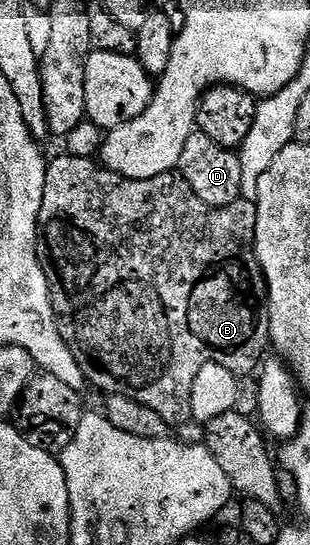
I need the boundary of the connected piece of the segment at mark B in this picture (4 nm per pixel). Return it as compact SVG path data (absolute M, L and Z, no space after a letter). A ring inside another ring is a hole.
M63 154L64 156L51 157L48 160L48 169L46 170L46 186L42 194L42 210L40 211L40 223L38 225L40 235L42 237L42 248L46 253L47 263L50 265L50 280L53 285L64 296L59 294L53 295L52 305L56 308L56 315L60 321L60 333L66 342L66 346L70 346L70 350L76 356L78 366L84 371L84 379L90 385L93 384L96 388L101 388L104 394L111 394L113 396L125 396L126 398L134 398L138 402L142 402L142 406L150 406L150 410L156 411L162 418L162 422L166 422L170 426L176 424L189 423L192 420L192 407L190 406L190 394L194 394L194 378L198 374L198 370L202 370L202 366L207 364L217 364L218 366L226 366L226 370L230 370L238 378L245 378L257 371L261 367L262 361L265 359L266 353L269 351L270 341L268 335L270 334L270 322L268 321L268 286L264 283L263 275L255 274L252 276L252 268L254 272L254 265L256 264L256 227L258 226L258 210L255 203L246 199L235 200L230 206L222 206L215 208L214 206L206 206L206 202L202 202L202 198L198 198L198 194L194 194L194 190L190 190L190 182L186 182L186 178L180 175L179 171L173 170L166 174L158 174L154 178L142 178L141 180L131 180L125 176L120 176L116 172L112 172L109 168L101 166L91 156L73 156L71 154ZM92 356L105 368L108 372L99 372L98 369L92 368Z

